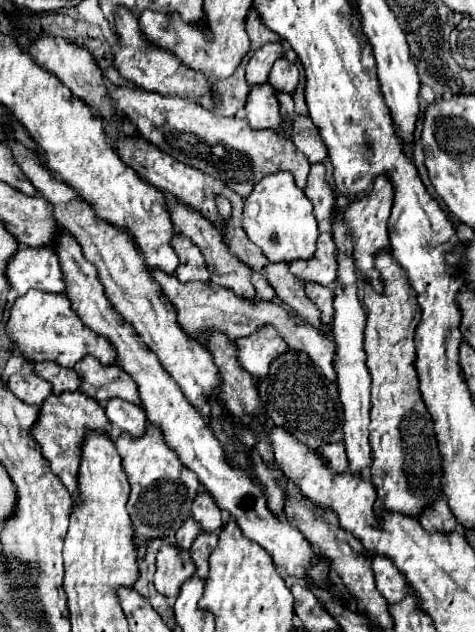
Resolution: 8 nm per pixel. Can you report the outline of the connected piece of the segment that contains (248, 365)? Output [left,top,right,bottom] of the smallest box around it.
[235,327,289,379]

